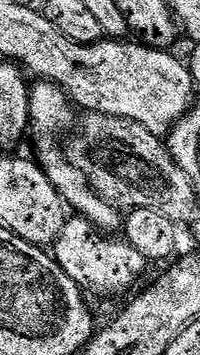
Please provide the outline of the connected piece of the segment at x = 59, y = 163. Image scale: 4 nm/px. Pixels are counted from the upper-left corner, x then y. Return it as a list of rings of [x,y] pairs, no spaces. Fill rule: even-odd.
[[[36,80],[31,85],[31,123],[29,126],[30,136],[35,136],[35,149],[39,152],[37,156],[38,164],[43,166],[47,177],[53,183],[53,187],[68,206],[72,205],[74,212],[83,217],[90,224],[100,231],[115,231],[121,225],[121,213],[115,206],[109,204],[105,199],[101,199],[92,192],[90,186],[84,181],[83,176],[76,171],[71,162],[67,160],[64,150],[55,145],[55,137],[71,121],[73,106],[67,98],[66,93],[53,83]]]

